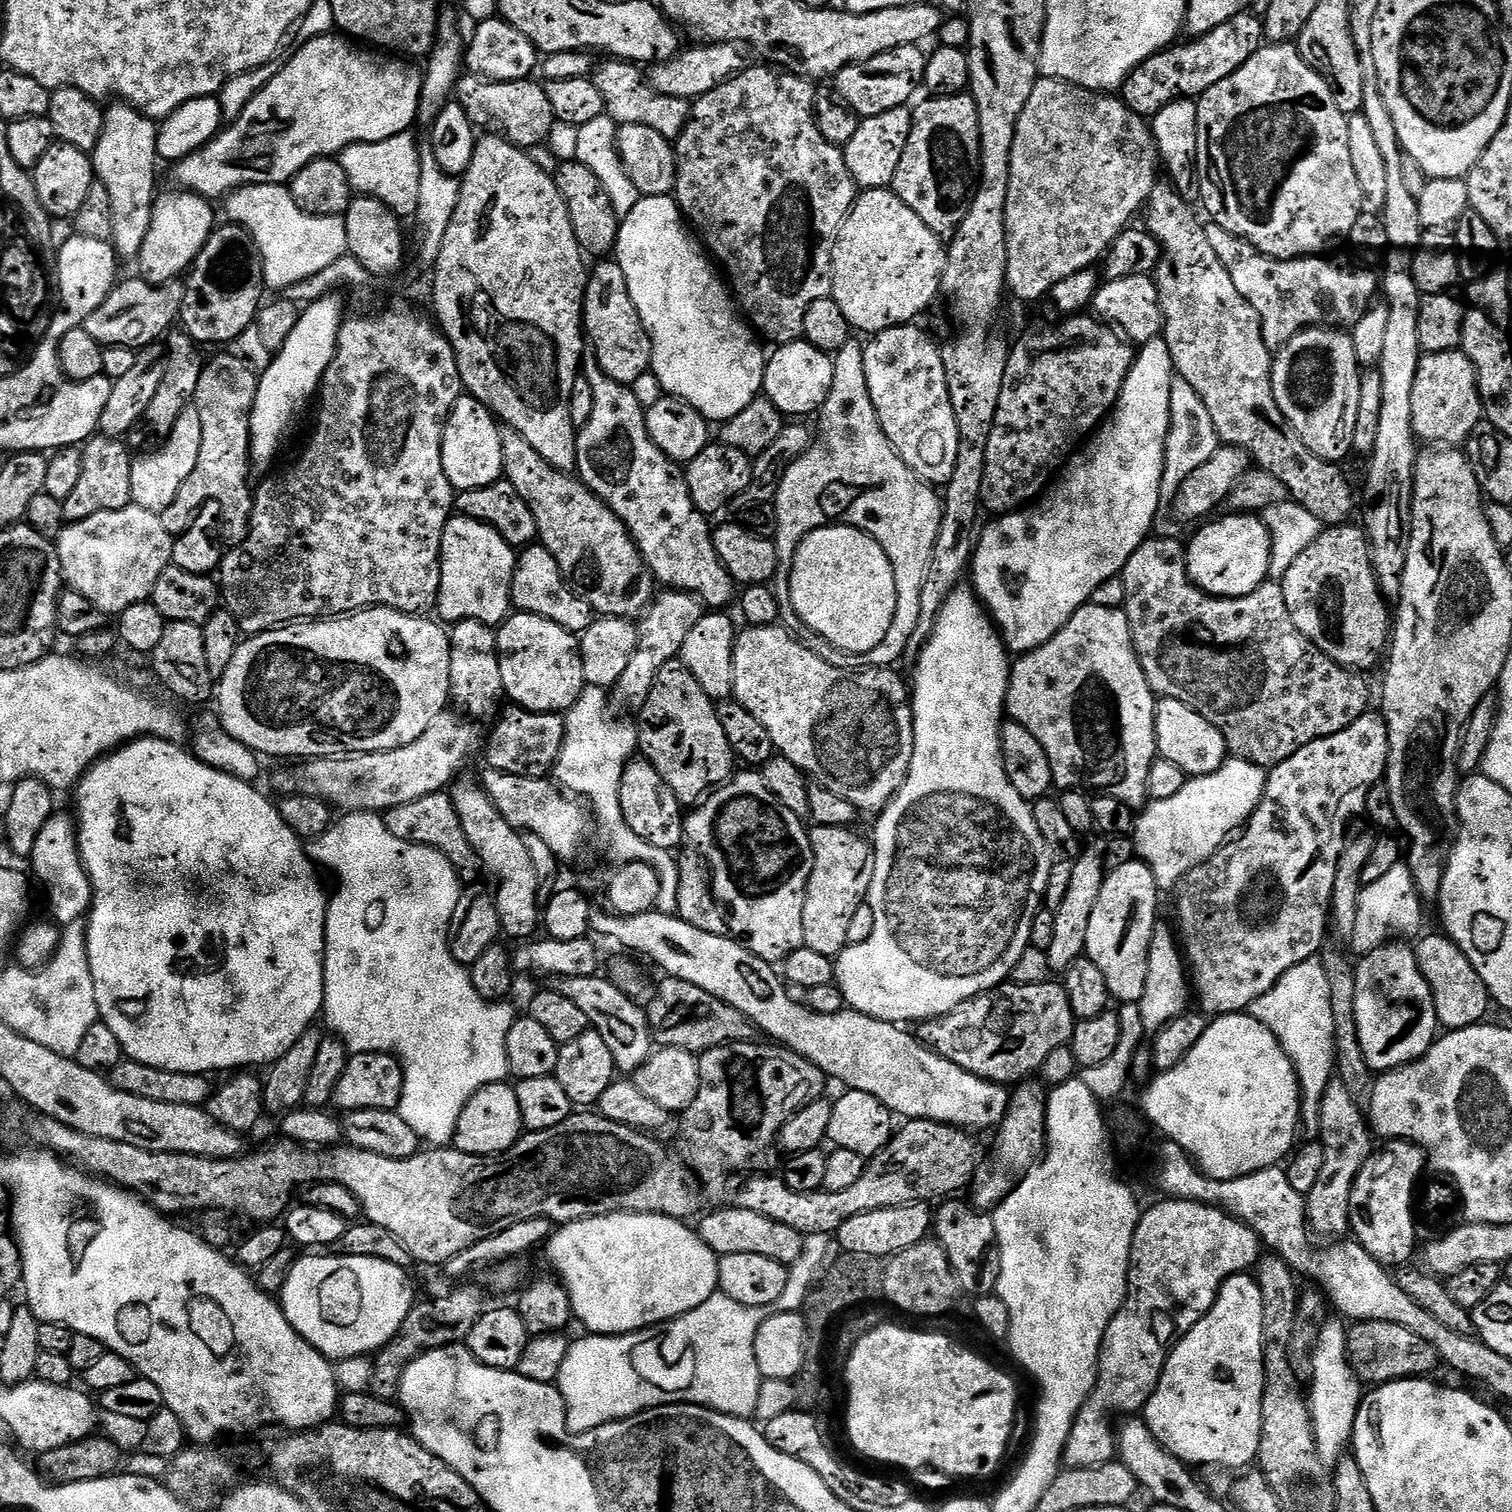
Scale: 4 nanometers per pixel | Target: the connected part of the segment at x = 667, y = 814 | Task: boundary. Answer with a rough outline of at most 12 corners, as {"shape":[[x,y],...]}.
{"shape":[[650,761],[622,770],[626,826],[649,849],[685,843],[680,800]]}

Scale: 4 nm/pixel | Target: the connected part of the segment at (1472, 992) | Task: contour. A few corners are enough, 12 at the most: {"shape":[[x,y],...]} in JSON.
{"shape":[[1421,935],[1416,961],[1439,1027],[1487,1017],[1488,987],[1447,935]]}

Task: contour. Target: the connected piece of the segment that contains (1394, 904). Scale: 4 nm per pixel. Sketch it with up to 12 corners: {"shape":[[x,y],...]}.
{"shape":[[1407,863],[1360,890],[1356,954],[1415,937],[1422,901]]}

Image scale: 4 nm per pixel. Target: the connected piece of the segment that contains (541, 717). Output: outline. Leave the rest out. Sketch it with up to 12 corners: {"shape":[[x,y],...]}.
{"shape":[[508,706],[484,748],[491,771],[553,775],[561,713]]}

